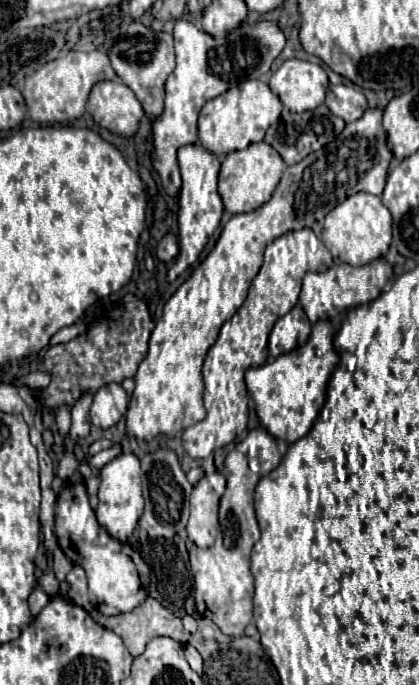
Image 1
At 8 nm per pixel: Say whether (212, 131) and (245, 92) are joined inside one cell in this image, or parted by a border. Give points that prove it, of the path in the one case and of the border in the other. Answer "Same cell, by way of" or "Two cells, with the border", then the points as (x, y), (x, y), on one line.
Same cell, by way of (211, 140), (241, 127)

